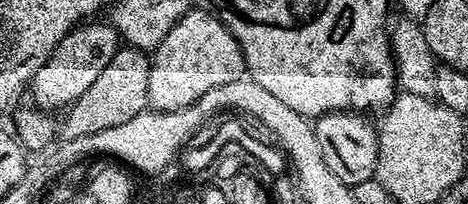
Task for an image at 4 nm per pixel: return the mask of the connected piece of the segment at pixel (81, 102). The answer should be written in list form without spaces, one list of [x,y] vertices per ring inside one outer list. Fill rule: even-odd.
[[[127,46],[117,49],[108,67],[98,74],[97,81],[67,109],[67,118],[60,122],[59,137],[63,140],[86,137],[112,126],[122,126],[145,111],[149,105],[150,64],[151,59],[141,49]]]

